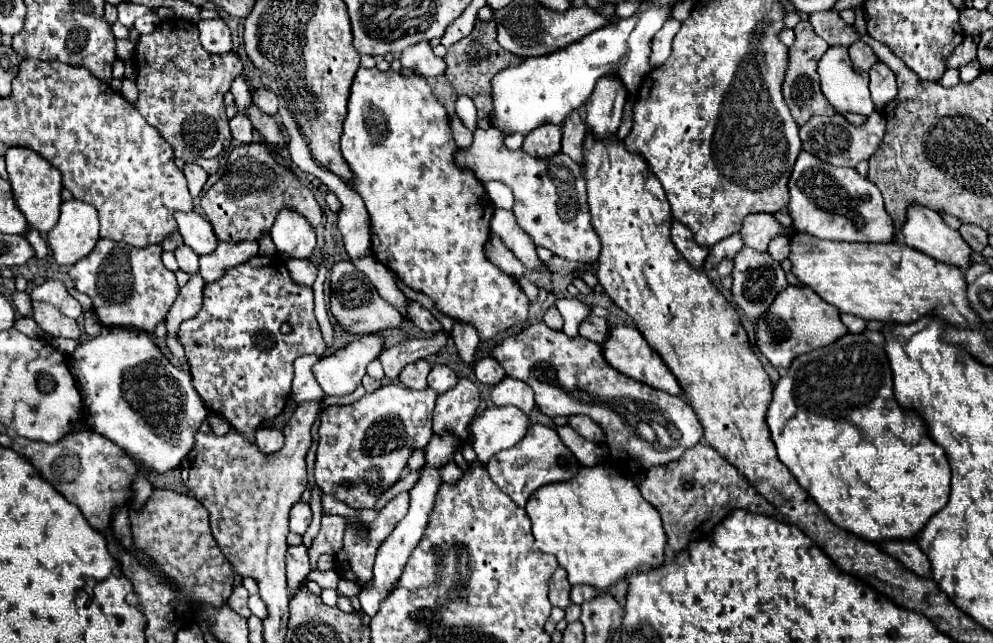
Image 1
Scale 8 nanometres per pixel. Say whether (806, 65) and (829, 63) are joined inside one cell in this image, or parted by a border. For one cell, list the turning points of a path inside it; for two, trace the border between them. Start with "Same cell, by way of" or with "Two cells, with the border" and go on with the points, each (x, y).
Two cells, with the border (829, 46), (818, 62), (817, 71), (822, 92), (830, 101), (830, 104), (837, 110), (837, 113)

